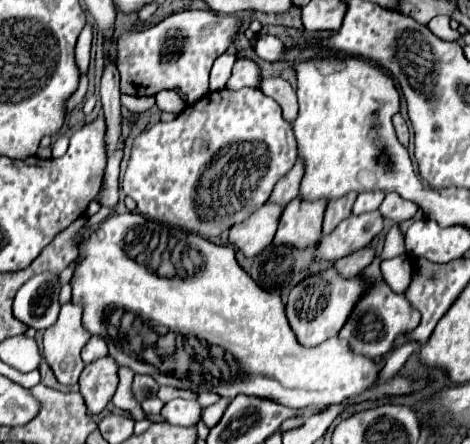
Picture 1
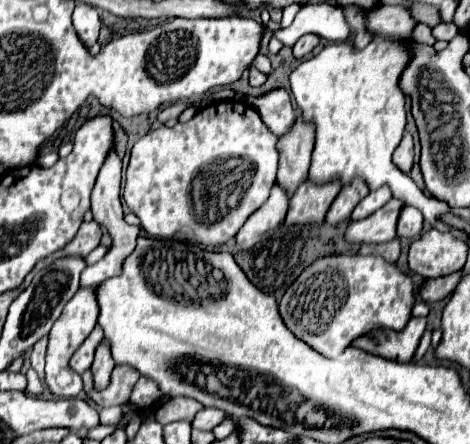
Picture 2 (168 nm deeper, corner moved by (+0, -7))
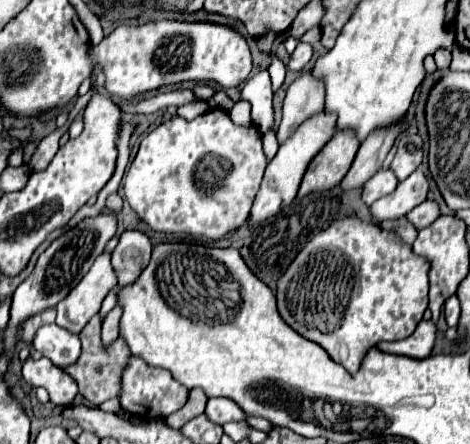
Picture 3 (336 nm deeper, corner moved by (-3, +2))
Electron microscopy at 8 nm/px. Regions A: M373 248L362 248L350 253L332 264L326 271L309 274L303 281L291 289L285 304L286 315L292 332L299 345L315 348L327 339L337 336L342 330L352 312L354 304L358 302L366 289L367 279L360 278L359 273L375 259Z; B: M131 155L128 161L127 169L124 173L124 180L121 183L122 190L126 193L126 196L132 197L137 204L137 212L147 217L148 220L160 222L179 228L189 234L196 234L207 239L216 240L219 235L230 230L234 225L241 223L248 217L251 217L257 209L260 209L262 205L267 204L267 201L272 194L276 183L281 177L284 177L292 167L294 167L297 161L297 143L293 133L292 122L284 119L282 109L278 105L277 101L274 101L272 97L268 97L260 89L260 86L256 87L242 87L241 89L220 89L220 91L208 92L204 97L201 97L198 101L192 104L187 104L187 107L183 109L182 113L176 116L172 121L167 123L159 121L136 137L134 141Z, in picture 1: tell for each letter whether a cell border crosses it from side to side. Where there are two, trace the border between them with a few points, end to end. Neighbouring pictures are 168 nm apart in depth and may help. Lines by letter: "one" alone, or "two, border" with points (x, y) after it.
A: two, border (331, 267), (344, 278), (358, 276)
B: one

